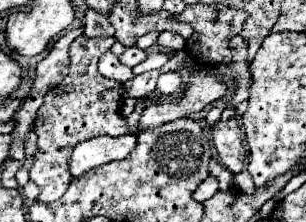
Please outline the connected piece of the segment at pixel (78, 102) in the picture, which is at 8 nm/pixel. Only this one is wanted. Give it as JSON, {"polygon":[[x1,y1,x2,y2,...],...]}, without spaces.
{"polygon":[[84,36,76,38,70,48,68,76,44,96,44,104,40,106,34,122,34,132,38,134,38,154,29,172,30,180,40,188,36,202,54,202,66,192,72,180,69,162,76,144,90,138,90,134,110,134,110,136,128,134,126,118,120,116,120,104,124,100,120,92,122,84,116,84,114,80,100,76,96,68,100,56,108,52,114,42,116,38,96,38,96,40,88,40]]}

